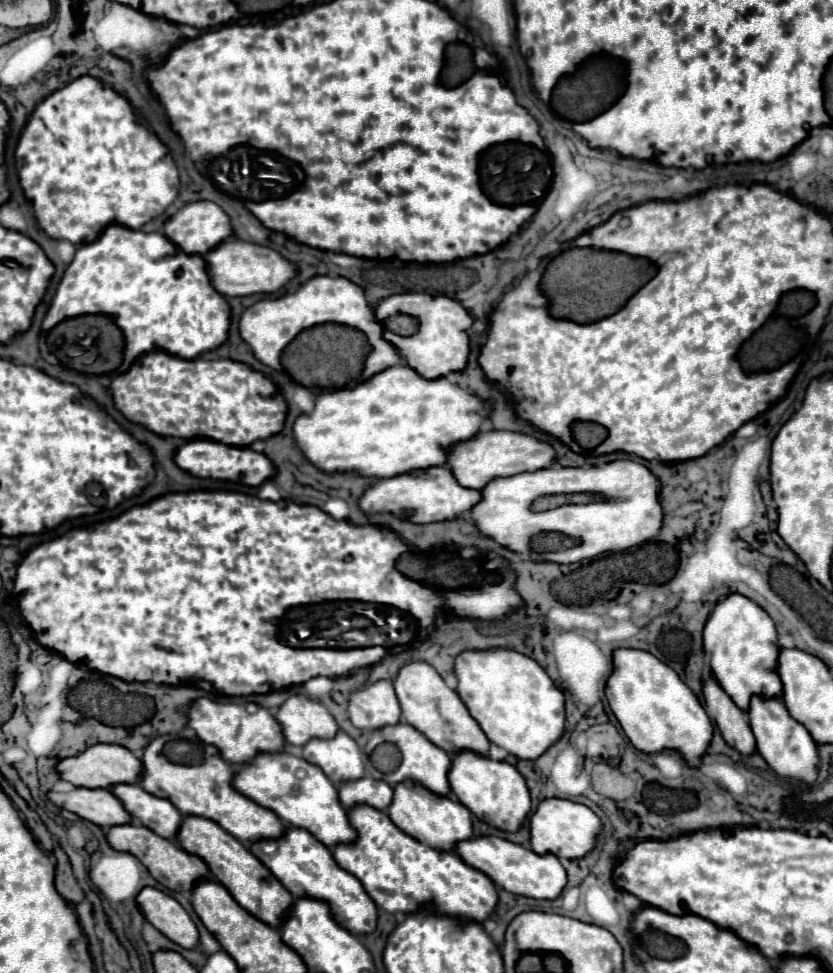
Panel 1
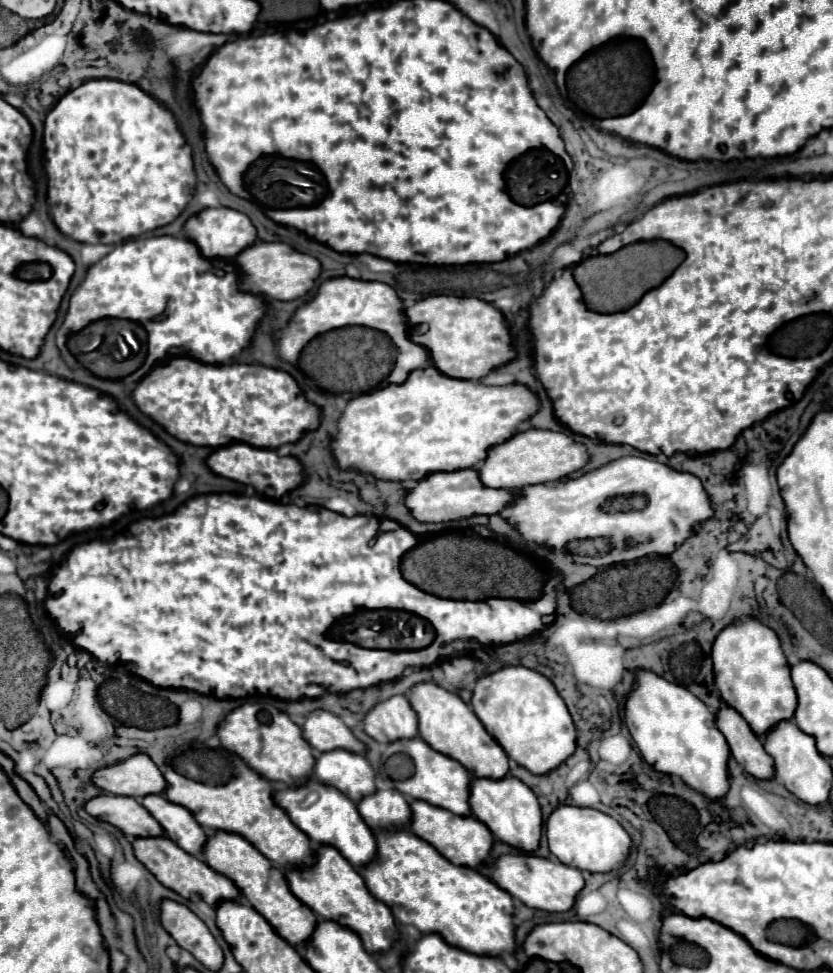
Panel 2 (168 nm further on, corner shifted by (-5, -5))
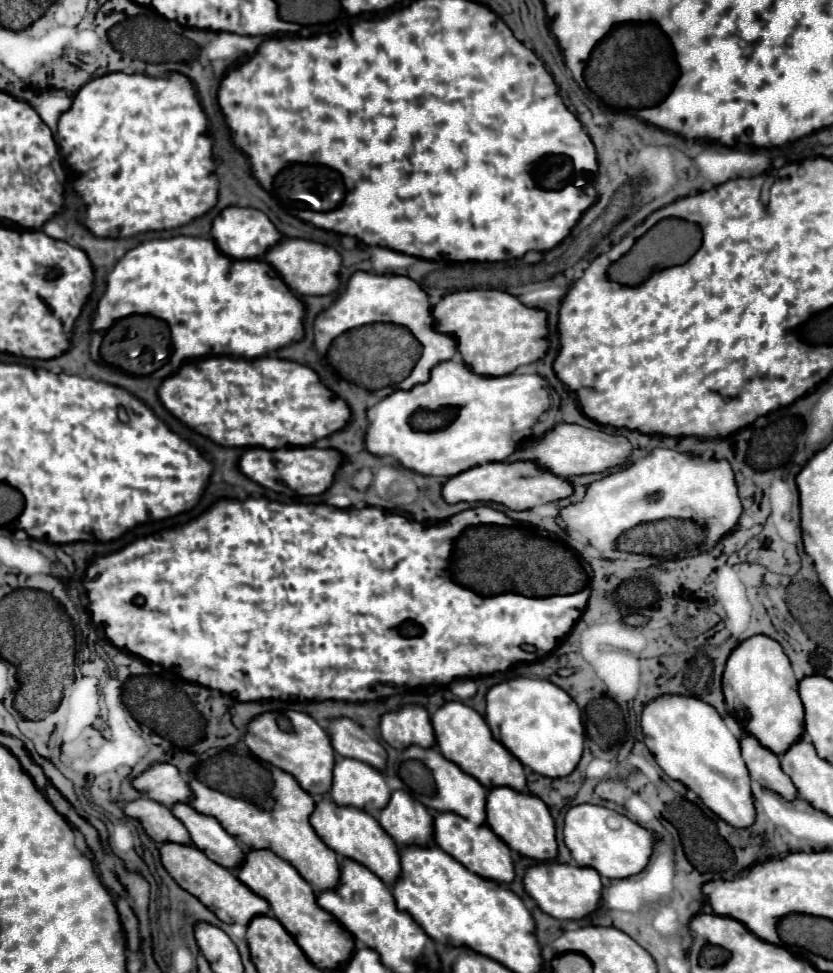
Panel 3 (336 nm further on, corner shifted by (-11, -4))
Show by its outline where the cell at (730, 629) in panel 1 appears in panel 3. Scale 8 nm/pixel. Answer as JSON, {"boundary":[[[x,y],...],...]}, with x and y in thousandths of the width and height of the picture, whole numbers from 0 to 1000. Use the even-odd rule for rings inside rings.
{"boundary":[[[909,652],[887,660],[873,676],[868,691],[868,713],[878,734],[890,728],[899,734],[892,748],[928,775],[940,775],[964,754],[964,724],[957,713],[957,699],[938,662]]]}

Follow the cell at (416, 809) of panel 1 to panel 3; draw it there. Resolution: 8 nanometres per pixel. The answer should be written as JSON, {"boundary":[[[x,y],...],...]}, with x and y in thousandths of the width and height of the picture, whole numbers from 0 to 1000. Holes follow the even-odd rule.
{"boundary":[[[527,835],[520,841],[520,865],[539,880],[551,884],[561,894],[585,904],[594,904],[599,909],[611,909],[616,904],[613,874],[609,867],[604,867],[604,863],[599,863],[599,859],[594,859],[594,855],[589,855],[589,851],[585,851],[585,847],[570,849],[546,835]]]}

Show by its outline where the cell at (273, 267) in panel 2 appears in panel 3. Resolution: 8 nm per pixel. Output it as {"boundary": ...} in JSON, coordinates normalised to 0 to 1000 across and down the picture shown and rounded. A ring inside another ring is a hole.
{"boundary":[[[342,245],[321,257],[316,267],[323,269],[337,282],[340,290],[359,304],[388,304],[405,298],[407,294],[409,263],[395,253],[359,245]]]}

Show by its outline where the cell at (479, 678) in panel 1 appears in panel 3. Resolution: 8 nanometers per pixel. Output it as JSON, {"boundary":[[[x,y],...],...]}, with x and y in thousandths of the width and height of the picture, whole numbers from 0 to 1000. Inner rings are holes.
{"boundary":[[[621,695],[585,711],[585,744],[592,756],[630,787],[657,800],[673,800],[690,791],[700,775],[700,742],[688,717],[649,697]]]}

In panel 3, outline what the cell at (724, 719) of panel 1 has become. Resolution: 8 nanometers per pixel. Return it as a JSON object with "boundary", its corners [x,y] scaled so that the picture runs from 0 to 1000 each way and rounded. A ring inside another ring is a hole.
{"boundary":[[[890,752],[890,775],[897,785],[897,791],[904,802],[909,802],[916,810],[923,810],[938,816],[942,822],[952,822],[957,810],[952,808],[950,800],[938,791],[935,779],[918,767],[914,767],[899,752]]]}

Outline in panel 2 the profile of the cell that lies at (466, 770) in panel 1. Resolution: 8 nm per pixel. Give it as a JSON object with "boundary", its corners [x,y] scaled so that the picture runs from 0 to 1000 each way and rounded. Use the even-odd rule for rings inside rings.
{"boundary":[[[606,799],[599,803],[592,801],[568,801],[565,803],[565,821],[563,821],[568,840],[573,840],[577,846],[582,846],[589,856],[601,862],[604,866],[630,875],[642,877],[647,873],[649,864],[649,852],[652,852],[652,840],[645,825],[642,815],[621,799]]]}

